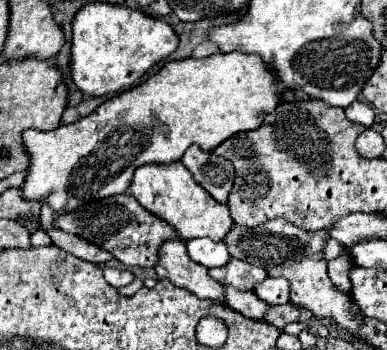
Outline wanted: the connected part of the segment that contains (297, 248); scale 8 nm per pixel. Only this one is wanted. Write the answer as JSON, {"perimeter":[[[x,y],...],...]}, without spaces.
{"perimeter":[[[277,219],[267,221],[263,225],[255,225],[251,229],[243,229],[243,225],[233,225],[223,237],[231,257],[247,261],[251,265],[263,267],[271,277],[285,277],[291,285],[291,303],[297,307],[305,307],[319,317],[329,317],[339,325],[351,329],[353,333],[359,331],[359,321],[363,319],[351,315],[351,295],[341,293],[333,287],[327,275],[327,261],[323,259],[323,245],[327,241],[327,231],[307,233],[289,221]]]}

